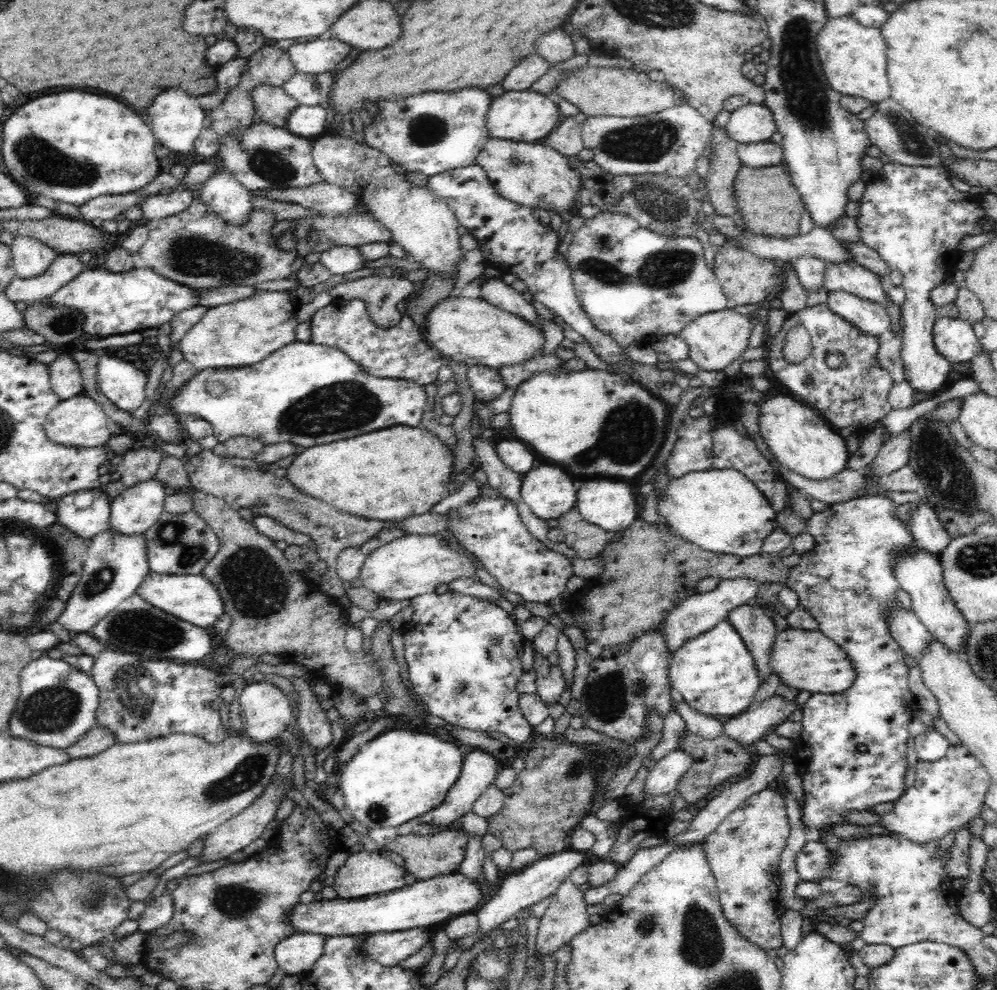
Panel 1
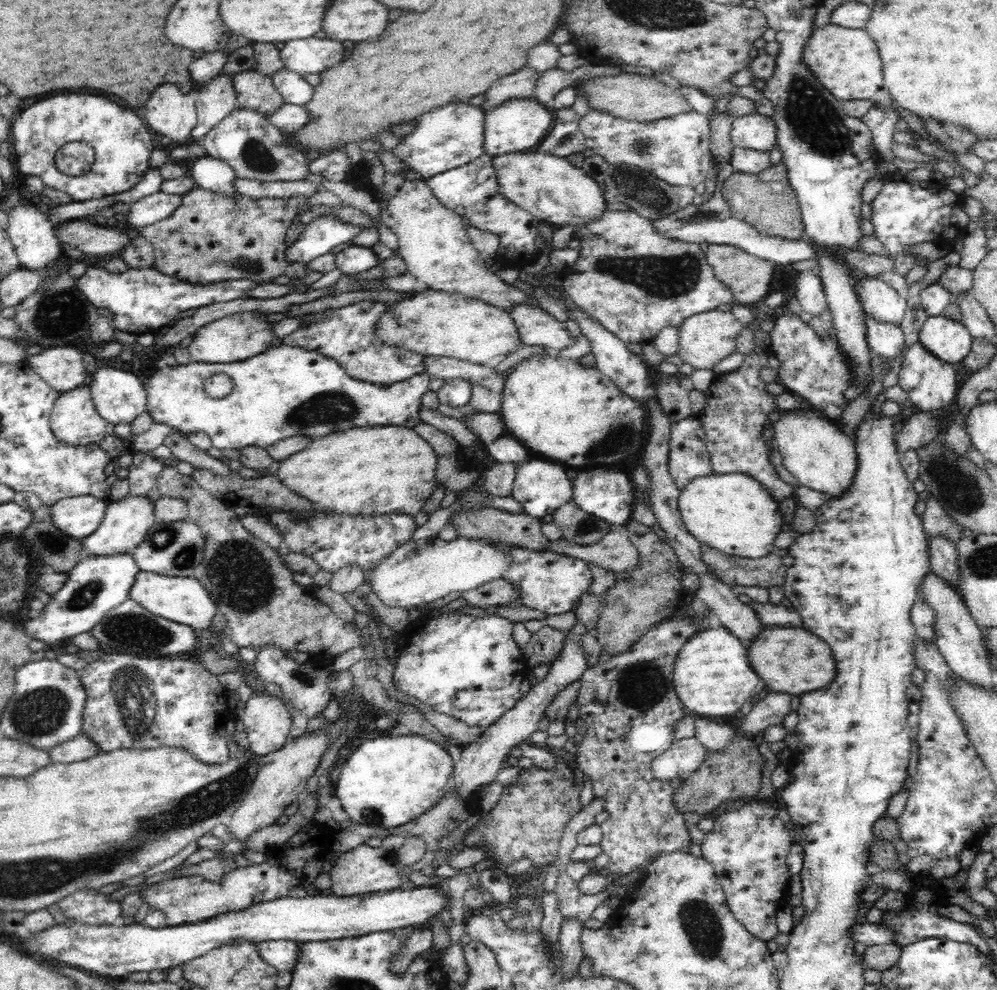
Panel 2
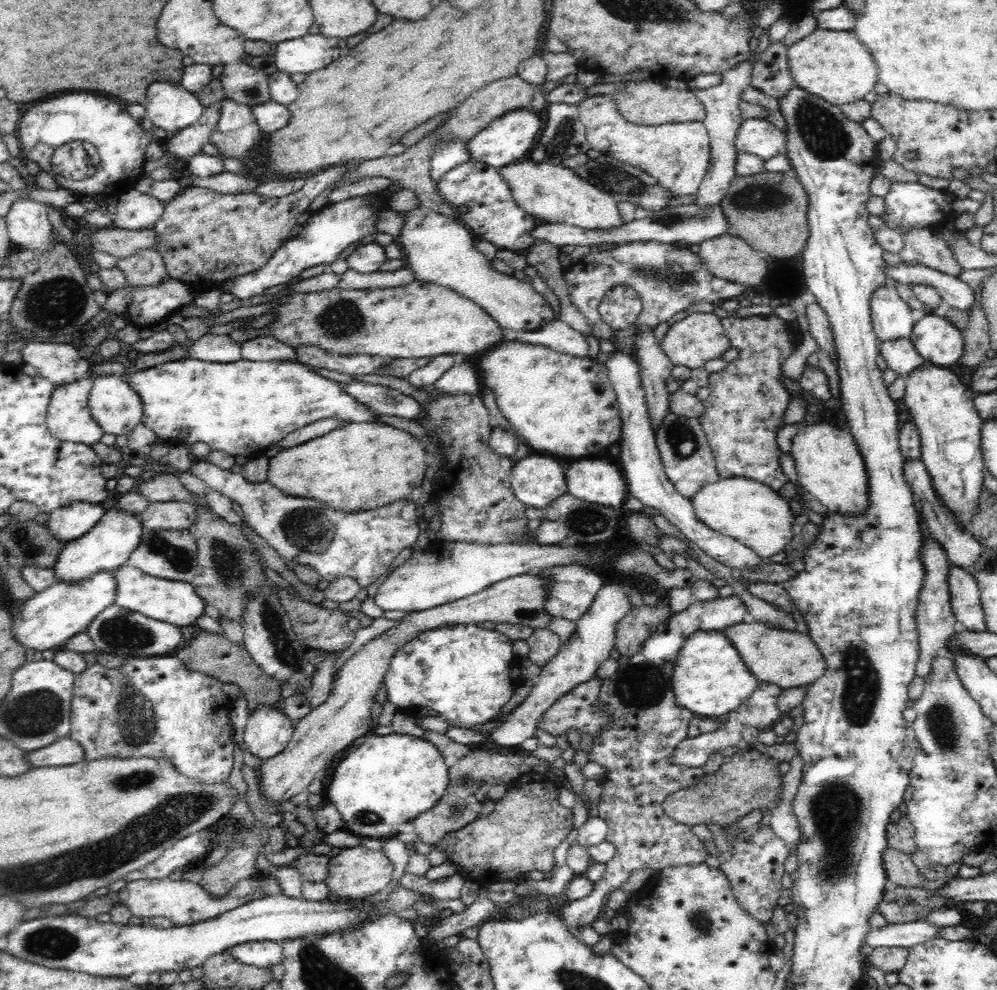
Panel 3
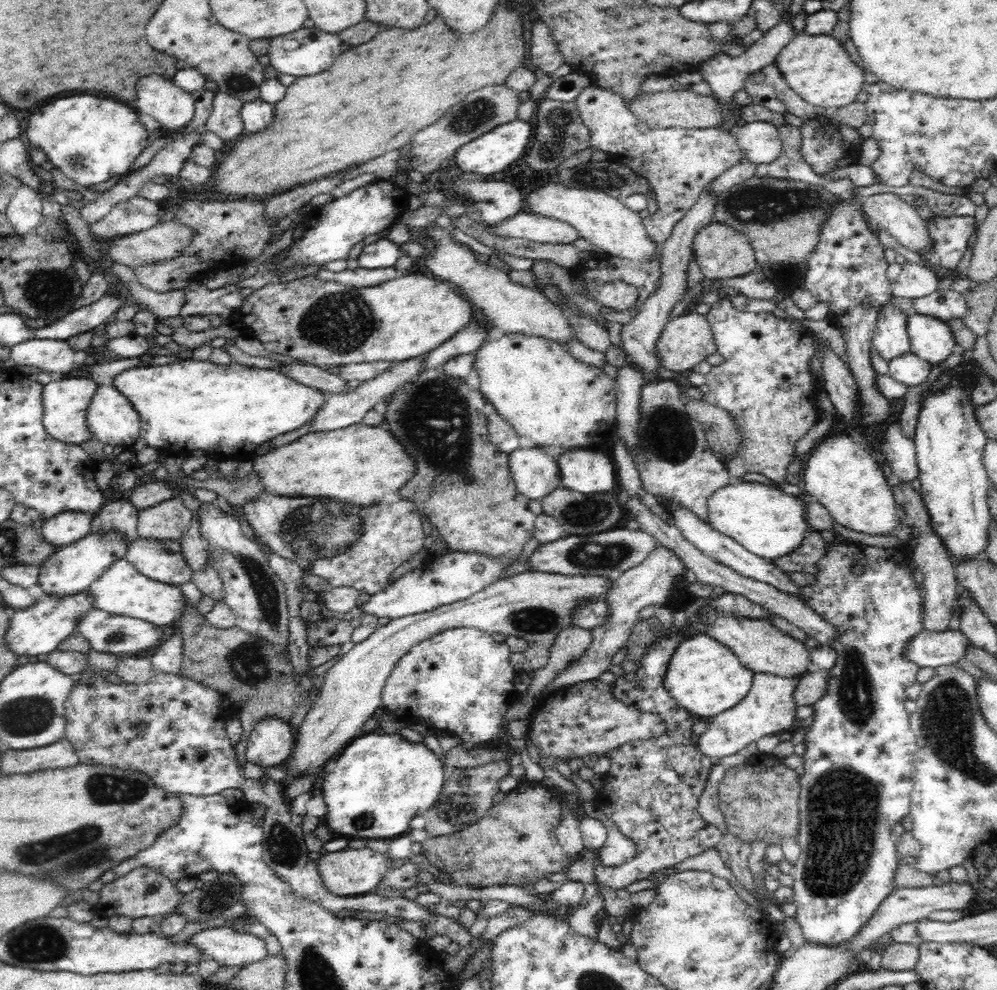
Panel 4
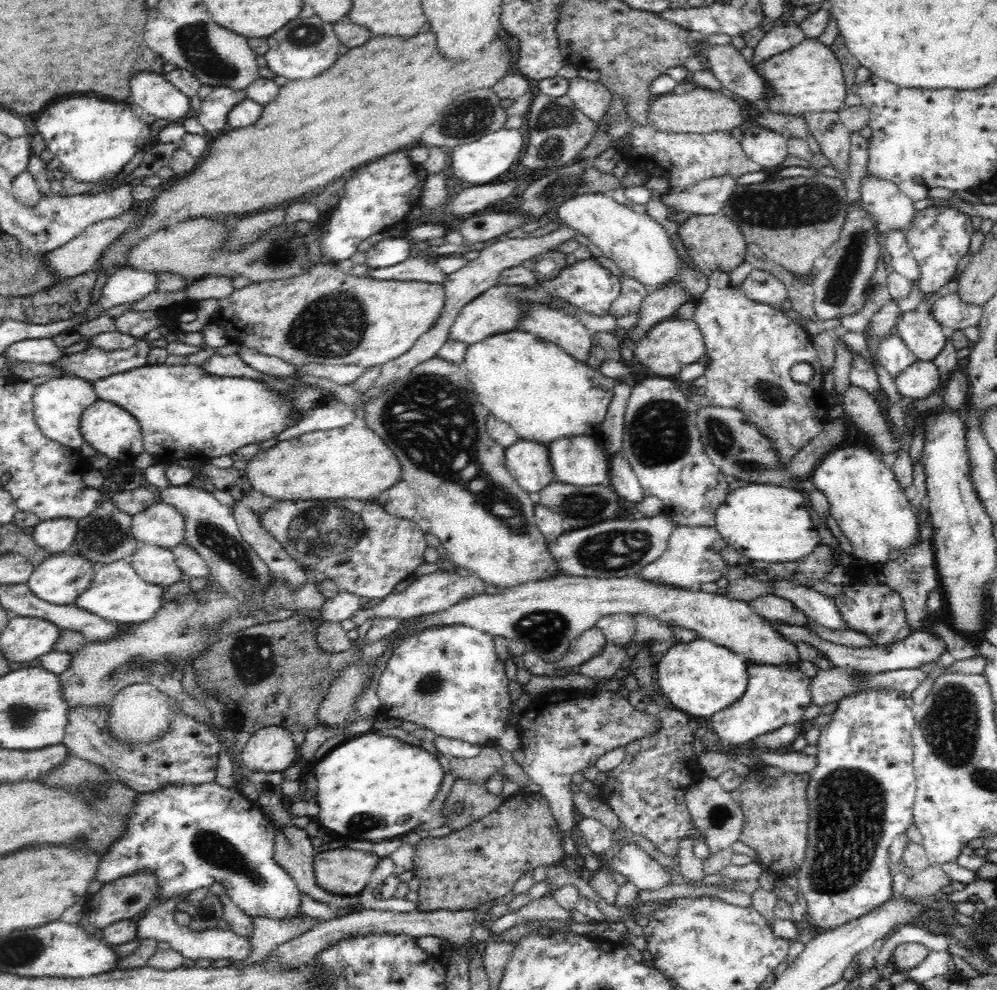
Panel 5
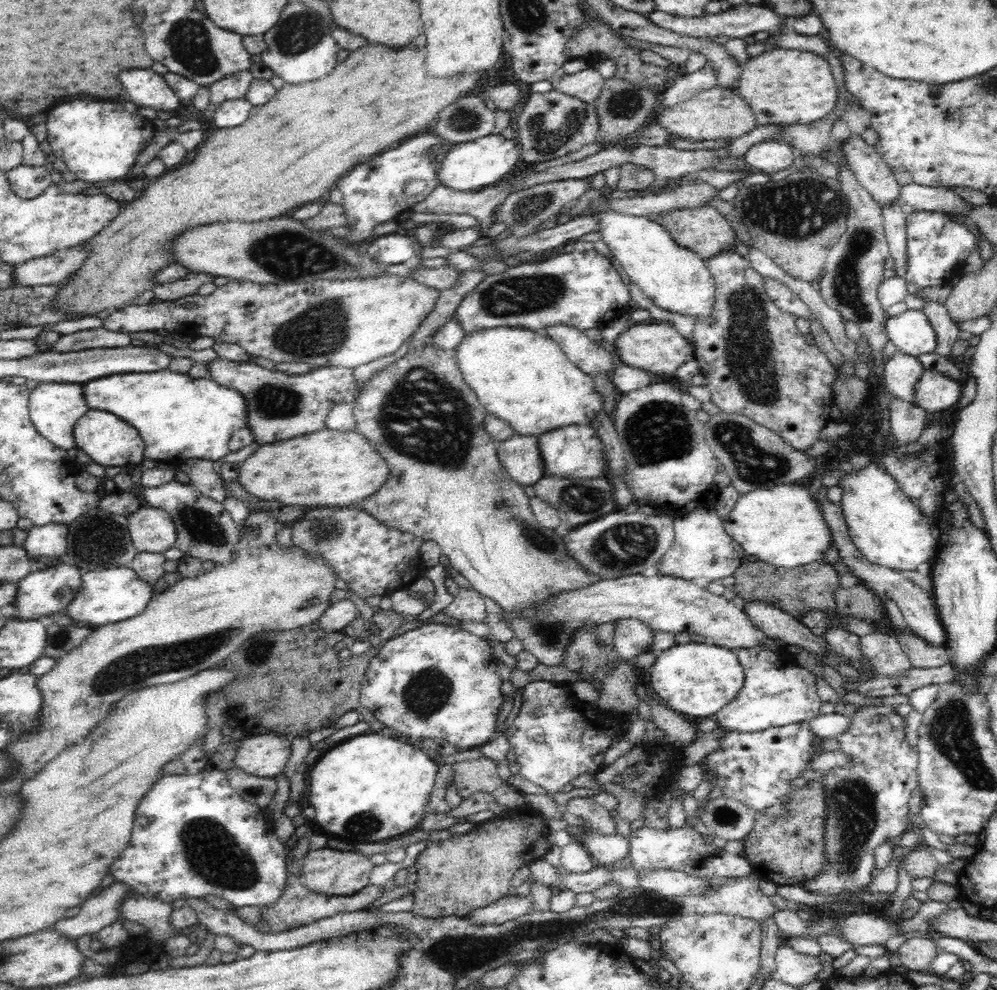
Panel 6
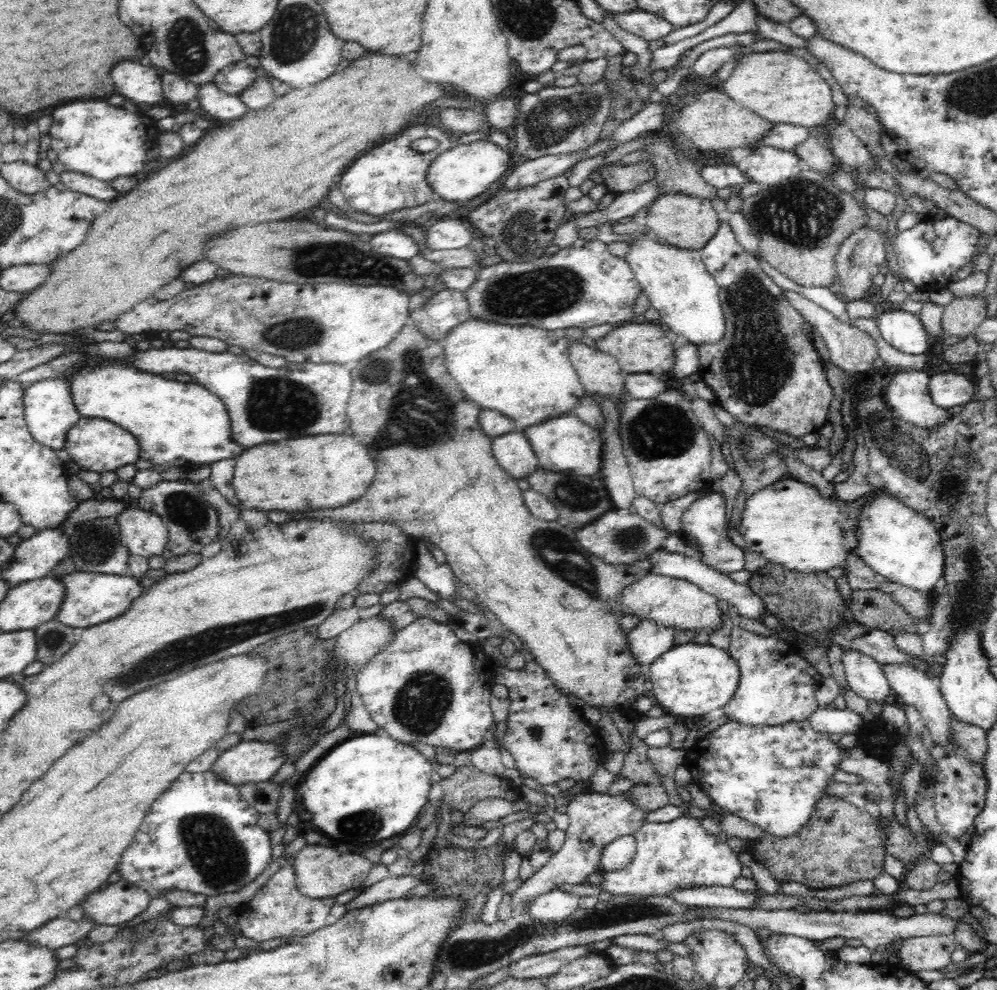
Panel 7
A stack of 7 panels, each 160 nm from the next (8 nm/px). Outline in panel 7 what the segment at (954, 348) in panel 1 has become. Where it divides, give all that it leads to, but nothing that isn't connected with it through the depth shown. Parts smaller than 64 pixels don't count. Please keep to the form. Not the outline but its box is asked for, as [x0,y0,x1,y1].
[875,308,932,355]

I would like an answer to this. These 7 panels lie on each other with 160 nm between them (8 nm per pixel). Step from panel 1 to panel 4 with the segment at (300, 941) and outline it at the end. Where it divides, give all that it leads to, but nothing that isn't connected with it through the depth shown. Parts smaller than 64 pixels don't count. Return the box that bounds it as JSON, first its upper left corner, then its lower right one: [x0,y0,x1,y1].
[187,926,269,969]

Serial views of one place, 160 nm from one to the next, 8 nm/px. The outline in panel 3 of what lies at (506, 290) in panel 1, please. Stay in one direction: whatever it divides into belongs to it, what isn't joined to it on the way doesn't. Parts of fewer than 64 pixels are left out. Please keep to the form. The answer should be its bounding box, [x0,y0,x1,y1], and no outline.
[511,318,589,357]

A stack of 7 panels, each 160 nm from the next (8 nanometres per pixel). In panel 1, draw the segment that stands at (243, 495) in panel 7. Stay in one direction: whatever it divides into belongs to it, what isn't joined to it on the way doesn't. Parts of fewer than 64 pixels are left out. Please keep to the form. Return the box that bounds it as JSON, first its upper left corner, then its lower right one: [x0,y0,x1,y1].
[287,426,453,520]

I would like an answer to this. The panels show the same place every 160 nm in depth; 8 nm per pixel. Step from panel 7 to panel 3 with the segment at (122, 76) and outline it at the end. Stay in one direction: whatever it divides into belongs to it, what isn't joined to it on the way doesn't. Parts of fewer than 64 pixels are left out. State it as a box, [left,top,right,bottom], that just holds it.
[142,82,204,135]

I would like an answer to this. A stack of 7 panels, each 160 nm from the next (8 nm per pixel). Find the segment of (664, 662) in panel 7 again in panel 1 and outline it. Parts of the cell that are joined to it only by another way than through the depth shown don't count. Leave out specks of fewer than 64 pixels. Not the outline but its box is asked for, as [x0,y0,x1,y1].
[668,620,760,717]

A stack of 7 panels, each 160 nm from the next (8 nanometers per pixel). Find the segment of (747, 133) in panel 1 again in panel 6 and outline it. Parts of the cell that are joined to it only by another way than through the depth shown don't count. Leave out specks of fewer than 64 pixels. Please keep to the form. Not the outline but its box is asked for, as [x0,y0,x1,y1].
[744,141,797,175]

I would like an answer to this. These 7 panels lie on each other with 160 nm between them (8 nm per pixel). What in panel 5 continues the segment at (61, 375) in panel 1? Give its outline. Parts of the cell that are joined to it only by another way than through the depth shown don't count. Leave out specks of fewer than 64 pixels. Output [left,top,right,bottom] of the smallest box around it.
[5,338,66,365]

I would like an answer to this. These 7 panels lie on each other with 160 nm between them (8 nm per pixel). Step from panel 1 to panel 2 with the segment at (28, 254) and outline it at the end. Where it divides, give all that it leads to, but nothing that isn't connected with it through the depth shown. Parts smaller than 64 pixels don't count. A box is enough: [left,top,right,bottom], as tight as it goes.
[5,203,64,271]

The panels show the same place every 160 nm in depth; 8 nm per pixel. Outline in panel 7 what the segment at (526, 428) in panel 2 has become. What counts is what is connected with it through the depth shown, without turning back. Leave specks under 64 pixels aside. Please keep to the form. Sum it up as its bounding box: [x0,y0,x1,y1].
[444,316,587,431]

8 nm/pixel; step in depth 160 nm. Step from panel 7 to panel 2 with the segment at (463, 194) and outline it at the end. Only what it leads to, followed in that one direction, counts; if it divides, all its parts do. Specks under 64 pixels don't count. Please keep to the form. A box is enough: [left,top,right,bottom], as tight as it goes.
[483,98,552,156]

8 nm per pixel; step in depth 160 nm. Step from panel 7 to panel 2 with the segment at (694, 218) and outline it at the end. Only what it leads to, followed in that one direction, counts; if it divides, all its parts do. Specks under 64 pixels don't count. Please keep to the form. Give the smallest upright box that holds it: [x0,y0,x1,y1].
[705,245,774,308]

